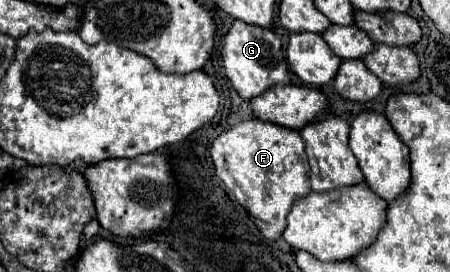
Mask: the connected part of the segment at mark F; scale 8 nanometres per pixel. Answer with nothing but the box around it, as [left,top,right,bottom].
[211,119,311,239]

